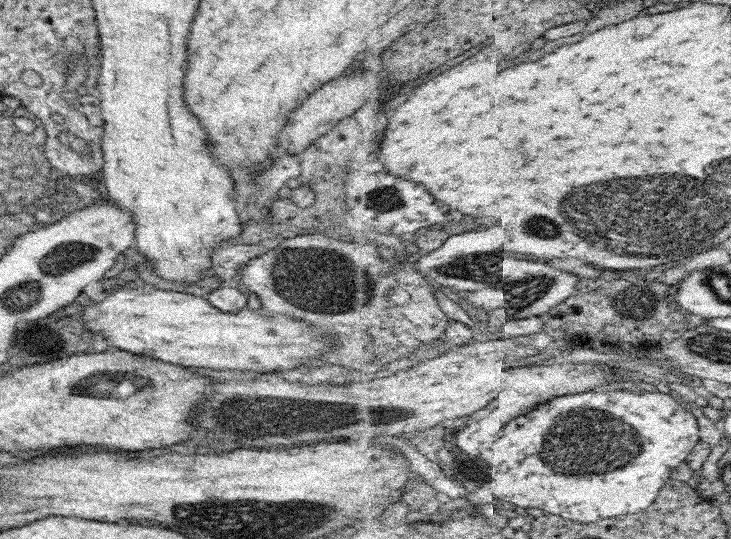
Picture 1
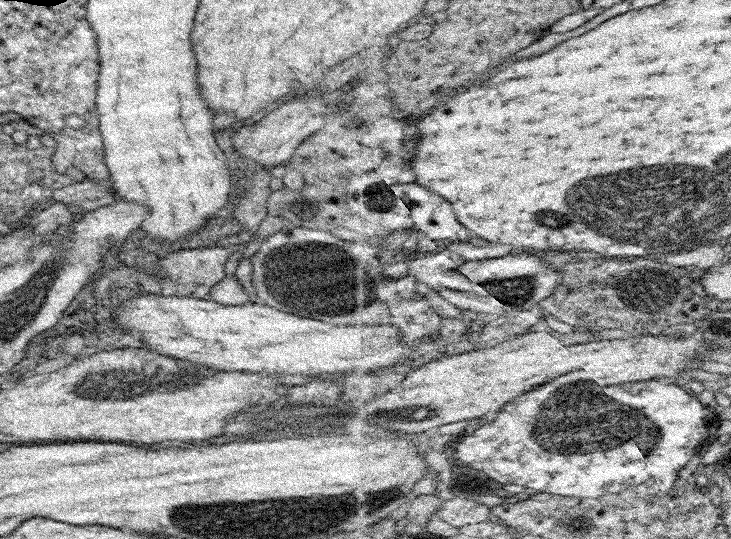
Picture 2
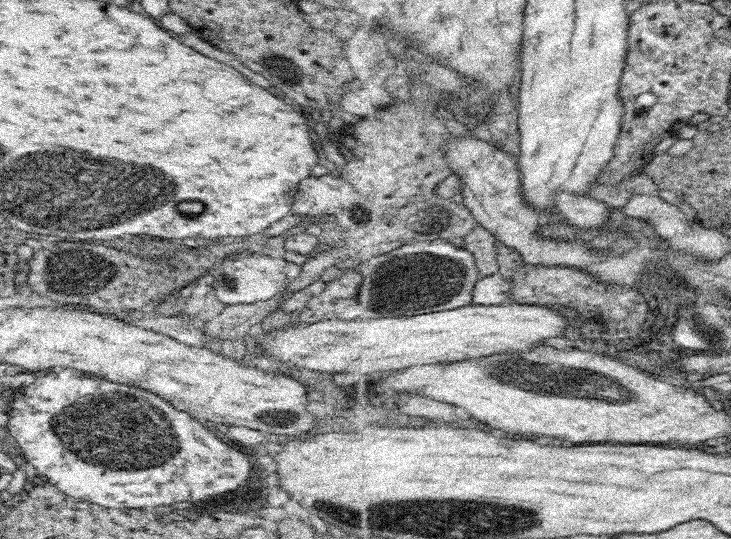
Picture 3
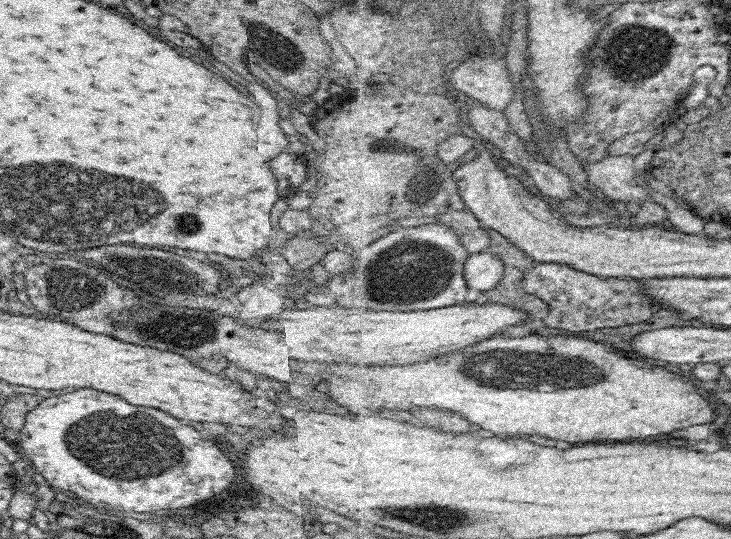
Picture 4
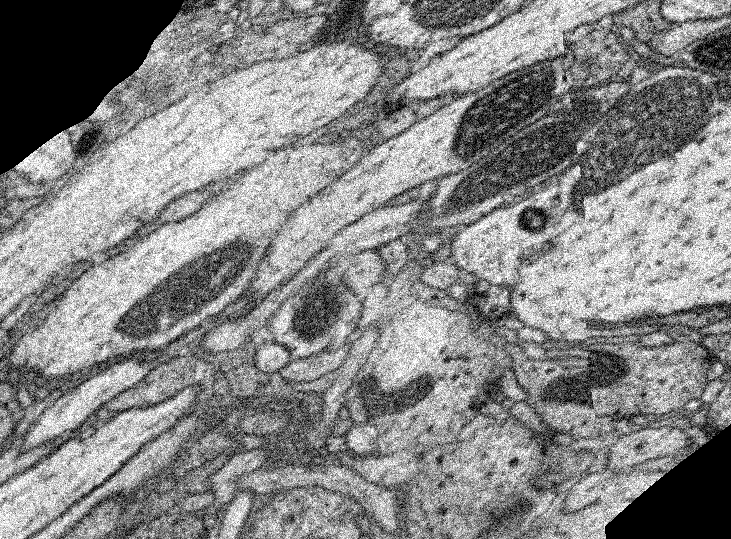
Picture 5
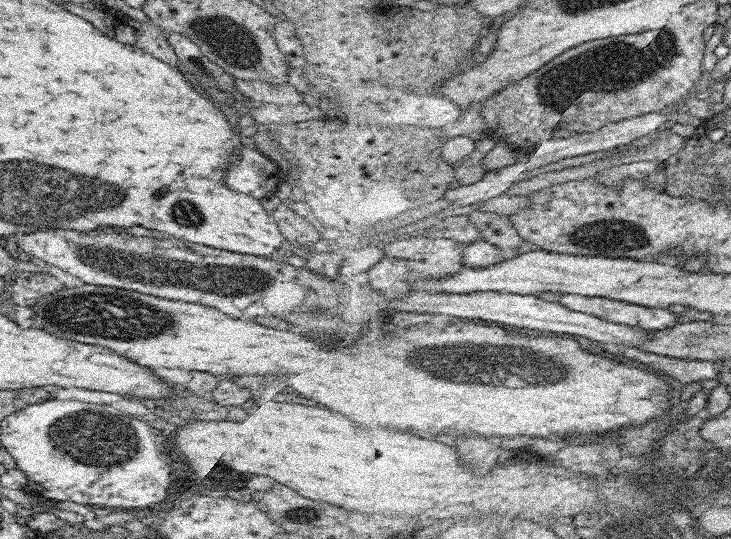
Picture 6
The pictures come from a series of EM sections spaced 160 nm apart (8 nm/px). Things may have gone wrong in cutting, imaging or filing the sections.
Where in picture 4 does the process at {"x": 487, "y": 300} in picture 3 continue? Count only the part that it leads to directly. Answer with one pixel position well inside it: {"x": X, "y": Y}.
{"x": 483, "y": 272}

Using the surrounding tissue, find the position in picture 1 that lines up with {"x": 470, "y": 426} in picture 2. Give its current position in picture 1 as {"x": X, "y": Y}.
{"x": 478, "y": 419}

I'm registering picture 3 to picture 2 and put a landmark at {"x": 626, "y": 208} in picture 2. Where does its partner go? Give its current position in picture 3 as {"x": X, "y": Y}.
{"x": 114, "y": 195}

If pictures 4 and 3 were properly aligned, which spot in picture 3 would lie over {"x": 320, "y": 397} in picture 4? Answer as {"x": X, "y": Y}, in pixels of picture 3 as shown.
{"x": 320, "y": 407}

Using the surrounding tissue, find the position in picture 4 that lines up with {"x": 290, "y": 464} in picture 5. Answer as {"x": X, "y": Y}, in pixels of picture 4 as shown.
{"x": 548, "y": 155}

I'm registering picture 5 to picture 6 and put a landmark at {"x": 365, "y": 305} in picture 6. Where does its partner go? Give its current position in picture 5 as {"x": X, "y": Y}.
{"x": 339, "y": 277}

